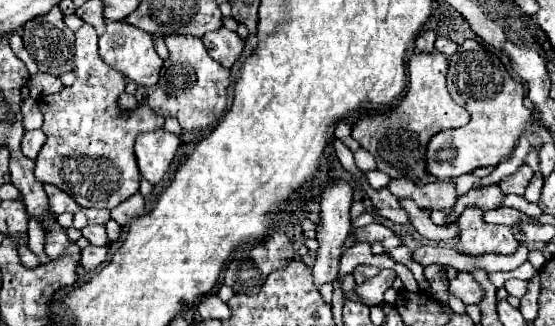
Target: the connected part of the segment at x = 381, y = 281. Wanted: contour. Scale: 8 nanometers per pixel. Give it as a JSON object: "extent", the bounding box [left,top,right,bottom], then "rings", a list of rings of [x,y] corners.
{"extent":[356,268,396,304],"rings":[[[384,268],[378,276],[356,286],[356,292],[358,292],[358,296],[364,298],[366,304],[380,304],[384,298],[384,292],[392,286],[394,278],[396,278],[396,272],[392,268]]]}

